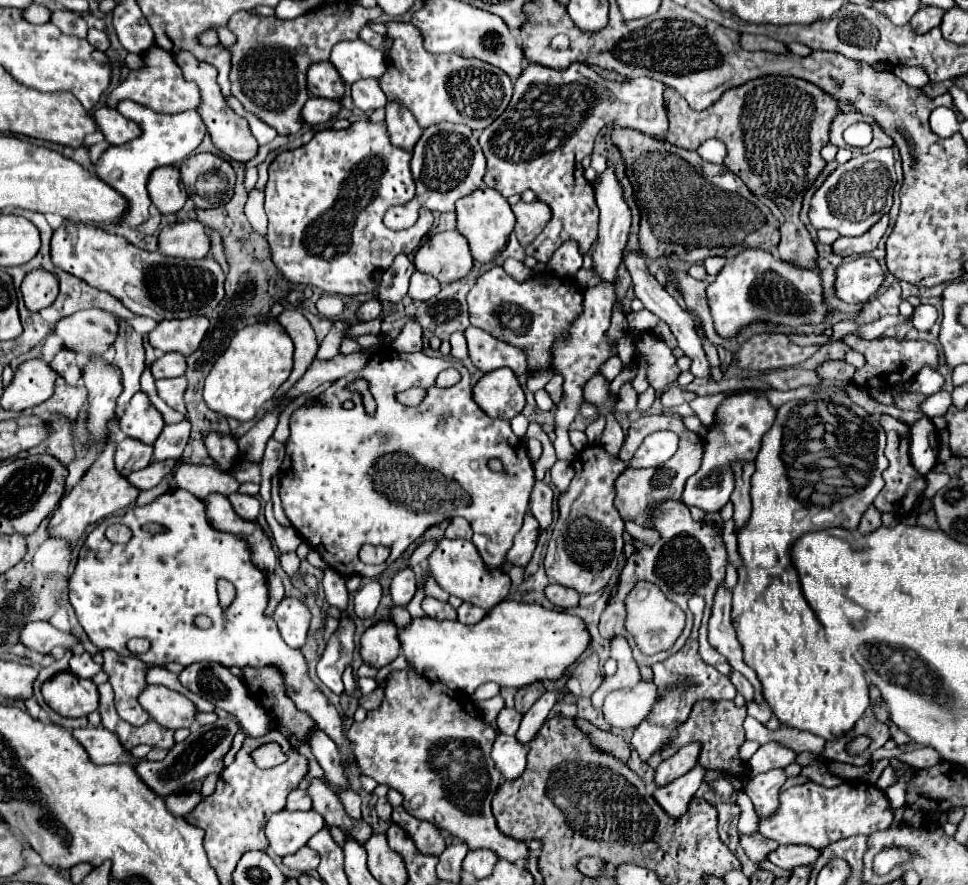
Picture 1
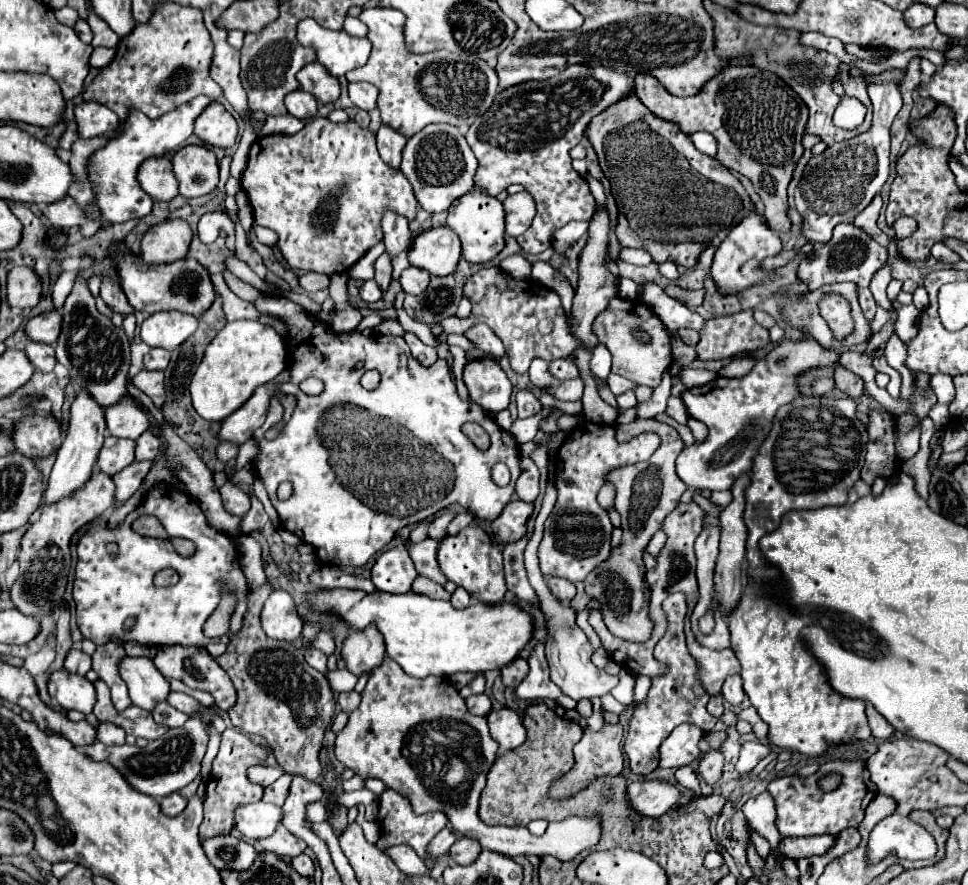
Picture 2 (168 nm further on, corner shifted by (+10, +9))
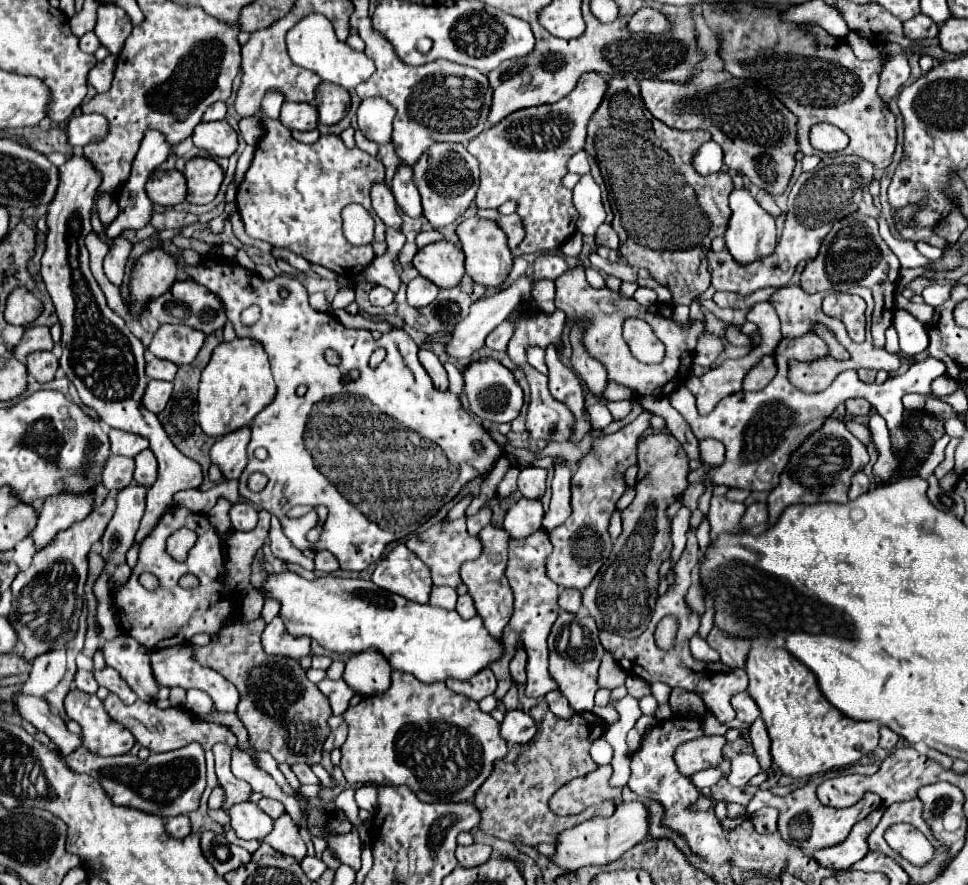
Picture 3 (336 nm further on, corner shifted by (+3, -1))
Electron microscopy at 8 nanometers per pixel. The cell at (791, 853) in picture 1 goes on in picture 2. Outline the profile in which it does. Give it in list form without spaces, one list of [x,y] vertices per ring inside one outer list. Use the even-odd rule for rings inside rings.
[[[815,835],[815,837],[785,837],[781,841],[781,853],[791,859],[823,855],[835,845],[835,835]]]

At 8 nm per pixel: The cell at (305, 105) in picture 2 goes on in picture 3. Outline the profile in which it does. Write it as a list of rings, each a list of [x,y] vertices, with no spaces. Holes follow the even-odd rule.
[[[284,103],[280,121],[288,129],[298,129],[298,131],[310,131],[318,127],[318,111],[310,103]]]

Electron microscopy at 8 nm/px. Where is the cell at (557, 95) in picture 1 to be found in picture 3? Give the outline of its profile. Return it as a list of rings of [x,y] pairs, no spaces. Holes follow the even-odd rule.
[[[584,73],[576,89],[564,99],[514,111],[470,141],[470,155],[480,161],[476,207],[498,209],[508,199],[518,201],[516,213],[526,227],[526,237],[520,245],[522,253],[554,251],[576,233],[576,221],[580,215],[572,201],[572,189],[562,185],[562,177],[568,173],[570,157],[584,149],[588,123],[606,97],[606,89],[608,81],[602,75]]]

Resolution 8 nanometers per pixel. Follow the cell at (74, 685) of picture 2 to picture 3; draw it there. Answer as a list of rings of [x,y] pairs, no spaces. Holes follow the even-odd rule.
[[[72,689],[66,695],[64,707],[68,717],[80,723],[84,745],[90,751],[110,757],[130,753],[134,747],[134,735],[110,719],[96,695]]]

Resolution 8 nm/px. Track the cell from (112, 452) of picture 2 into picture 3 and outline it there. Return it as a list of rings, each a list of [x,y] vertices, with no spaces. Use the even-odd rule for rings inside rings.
[[[110,455],[104,471],[102,471],[102,485],[108,491],[120,491],[132,483],[134,475],[134,459],[122,455]]]

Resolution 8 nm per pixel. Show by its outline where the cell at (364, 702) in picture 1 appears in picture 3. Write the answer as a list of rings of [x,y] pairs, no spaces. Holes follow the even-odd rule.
[[[330,717],[330,729],[332,729],[332,733],[324,743],[326,751],[332,751],[334,747],[340,747],[346,741],[346,735],[348,735],[348,725],[346,725],[344,717]]]

